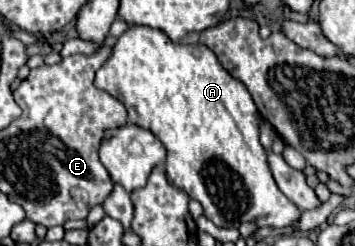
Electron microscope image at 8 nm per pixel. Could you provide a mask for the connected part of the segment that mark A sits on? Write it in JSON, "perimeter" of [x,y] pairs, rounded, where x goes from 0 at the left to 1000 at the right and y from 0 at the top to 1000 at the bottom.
{"perimeter":[[[366,102],[355,134],[344,134],[327,167],[327,183],[315,191],[315,224],[310,240],[270,289],[270,321],[265,346],[299,378],[310,378],[321,402],[338,402],[361,451],[361,500],[423,524],[468,598],[468,711],[479,728],[479,744],[513,776],[524,776],[535,793],[535,809],[552,809],[569,825],[575,841],[575,874],[603,898],[614,923],[670,923],[687,898],[715,898],[715,907],[744,907],[761,923],[811,923],[823,907],[834,907],[845,890],[845,850],[783,768],[761,679],[755,679],[755,622],[749,606],[732,589],[727,573],[727,516],[732,516],[732,467],[727,443],[715,427],[715,411],[704,402],[704,378],[693,370],[693,346],[676,321],[659,321],[620,256],[614,232],[603,224],[603,207],[592,207],[580,183],[535,183],[535,175],[485,175],[456,126],[428,118],[428,110],[400,110],[400,102]]]}

